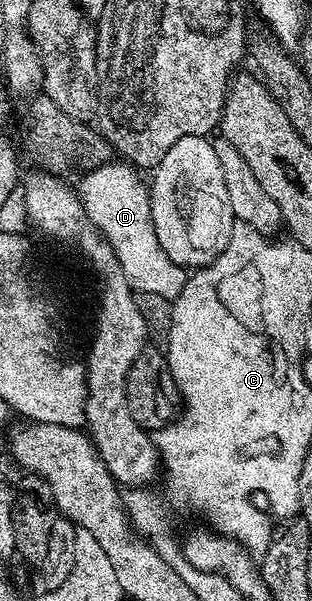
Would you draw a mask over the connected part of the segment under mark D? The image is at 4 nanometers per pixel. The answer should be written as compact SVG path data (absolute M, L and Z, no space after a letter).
M108 163L82 174L83 182L77 185L77 192L87 220L99 230L100 235L109 243L109 247L113 247L121 263L121 271L125 271L125 279L135 293L161 295L161 299L174 303L185 287L189 276L188 270L173 263L173 259L165 255L161 243L157 243L157 235L151 222L151 194L145 181L139 178L142 176L130 164L115 164Z

